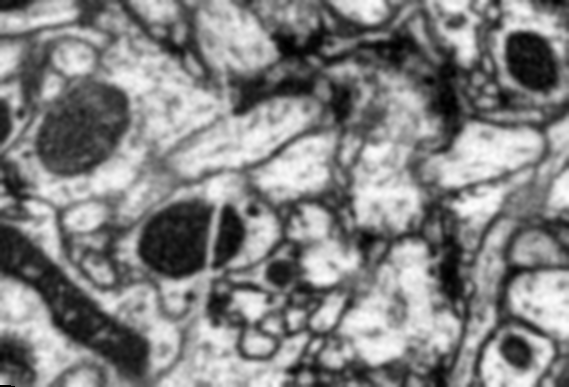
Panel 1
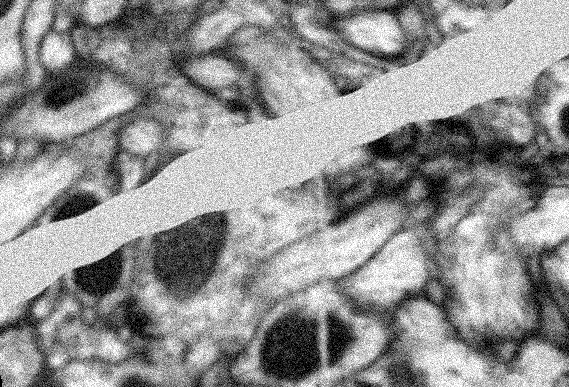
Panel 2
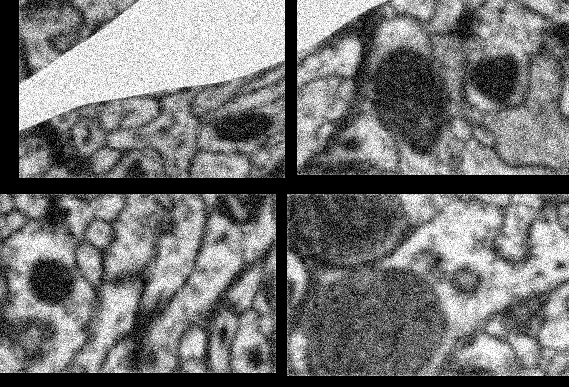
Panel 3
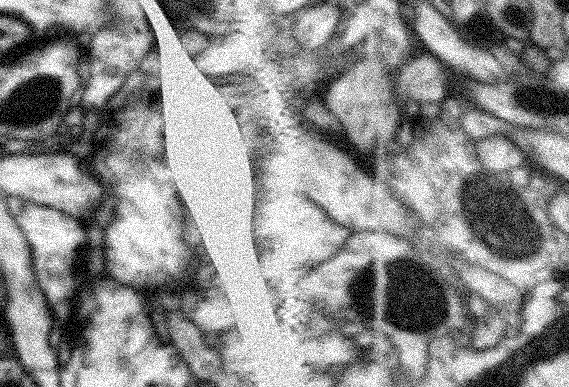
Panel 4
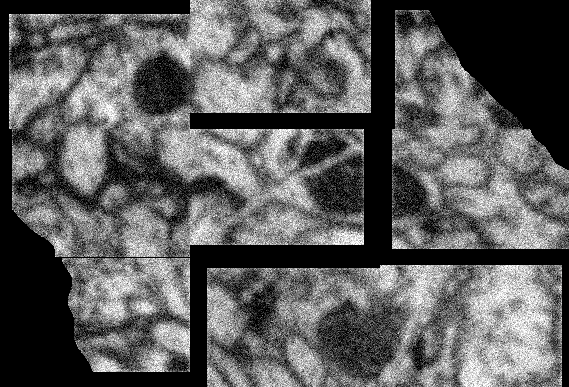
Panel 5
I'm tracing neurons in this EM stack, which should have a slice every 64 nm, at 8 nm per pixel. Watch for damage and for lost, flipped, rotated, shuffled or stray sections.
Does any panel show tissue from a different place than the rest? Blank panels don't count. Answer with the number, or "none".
3

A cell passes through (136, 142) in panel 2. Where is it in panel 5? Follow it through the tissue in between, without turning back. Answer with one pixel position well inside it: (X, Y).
(304, 361)

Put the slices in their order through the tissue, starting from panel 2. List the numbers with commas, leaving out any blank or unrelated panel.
2, 1, 4, 5

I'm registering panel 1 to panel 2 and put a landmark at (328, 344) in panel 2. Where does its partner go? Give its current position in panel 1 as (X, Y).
(217, 243)

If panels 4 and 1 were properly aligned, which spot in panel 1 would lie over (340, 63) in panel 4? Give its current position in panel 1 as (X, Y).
(261, 11)

